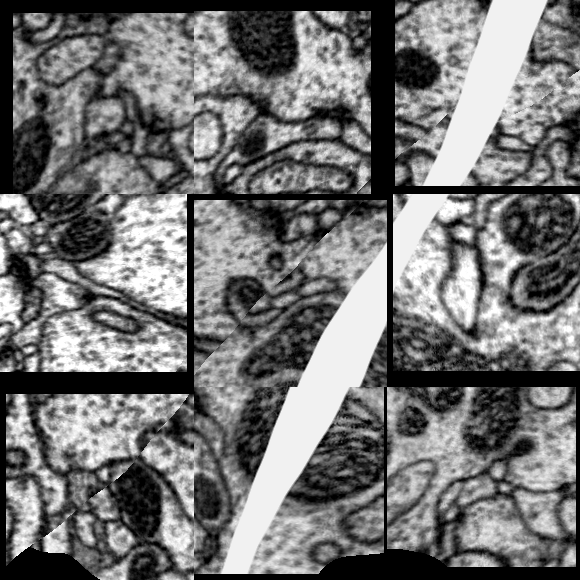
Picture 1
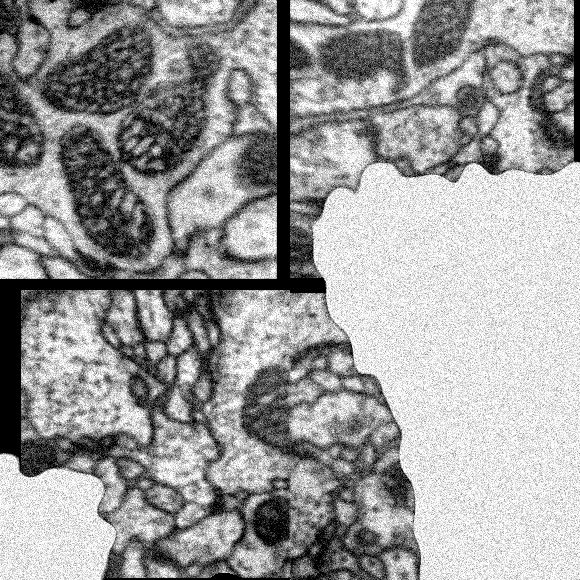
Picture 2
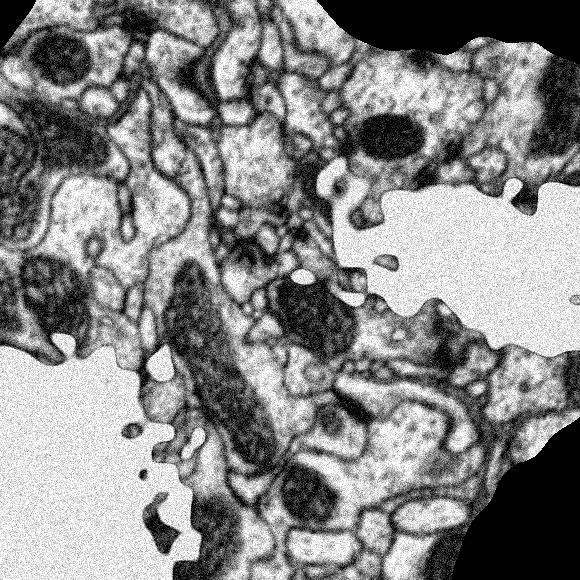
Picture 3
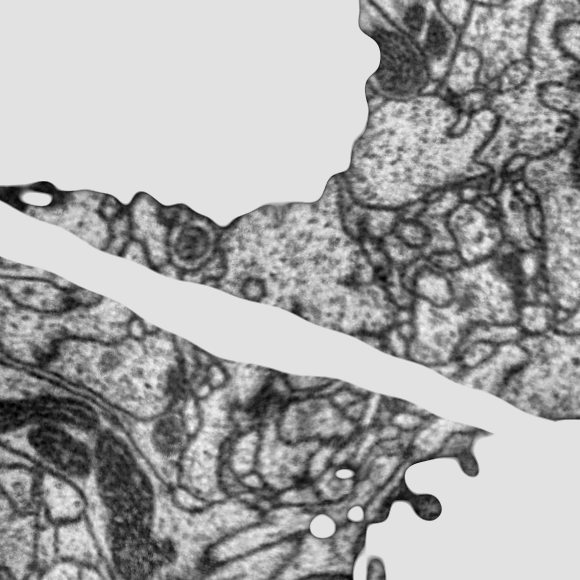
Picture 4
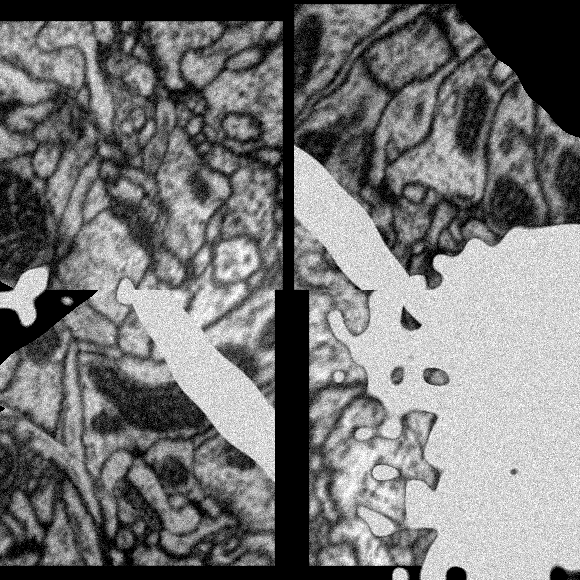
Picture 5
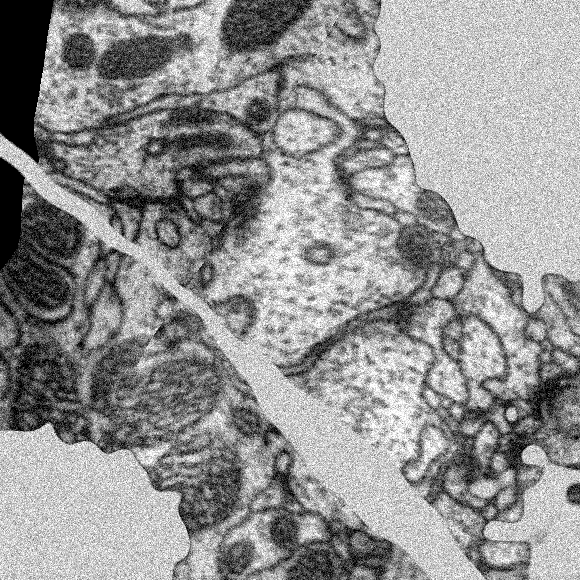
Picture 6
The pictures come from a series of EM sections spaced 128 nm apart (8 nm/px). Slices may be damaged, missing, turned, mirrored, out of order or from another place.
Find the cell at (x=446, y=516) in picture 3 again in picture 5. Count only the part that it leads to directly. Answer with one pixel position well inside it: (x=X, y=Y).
(x=88, y=323)

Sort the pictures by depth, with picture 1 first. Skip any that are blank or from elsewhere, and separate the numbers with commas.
1, 6, 2, 4, 5, 3

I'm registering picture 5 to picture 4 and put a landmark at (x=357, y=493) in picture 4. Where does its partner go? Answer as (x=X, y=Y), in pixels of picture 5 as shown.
(x=108, y=74)

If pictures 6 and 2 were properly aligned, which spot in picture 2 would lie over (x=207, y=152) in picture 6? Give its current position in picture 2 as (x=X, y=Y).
(x=436, y=139)

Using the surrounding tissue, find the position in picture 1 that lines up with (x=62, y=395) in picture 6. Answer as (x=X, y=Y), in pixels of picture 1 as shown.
(x=487, y=395)

